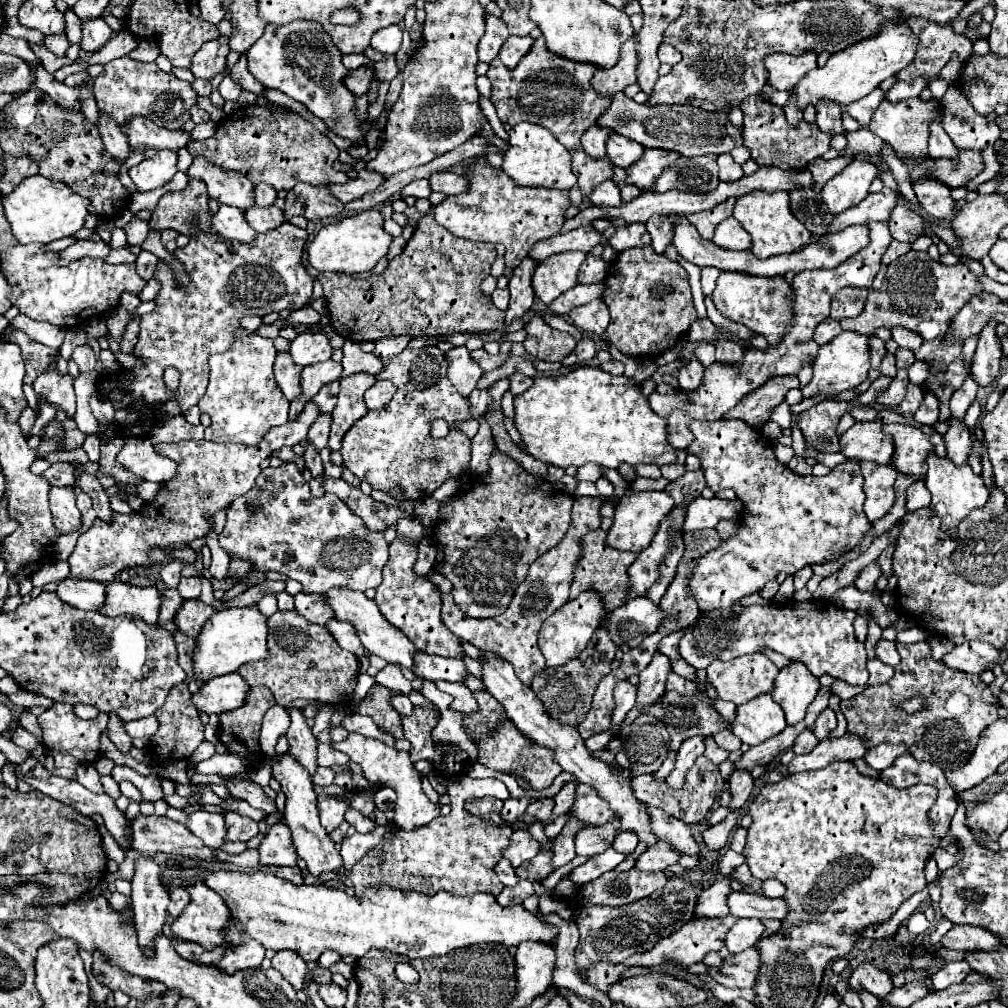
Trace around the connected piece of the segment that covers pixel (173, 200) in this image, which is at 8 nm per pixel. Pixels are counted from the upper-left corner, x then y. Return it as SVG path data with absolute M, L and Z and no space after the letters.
M191 179L183 191L165 193L159 199L149 219L149 227L159 233L163 229L175 229L177 233L189 233L191 225L201 225L203 231L209 231L211 215L209 215L208 201L205 183Z

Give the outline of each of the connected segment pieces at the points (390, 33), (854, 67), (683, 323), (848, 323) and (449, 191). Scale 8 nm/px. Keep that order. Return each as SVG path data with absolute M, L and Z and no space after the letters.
M391 25L385 29L379 29L369 43L379 53L397 53L401 47L401 27Z
M883 23L879 35L869 37L861 43L855 43L841 53L833 53L825 67L809 71L793 89L793 95L797 97L797 109L805 111L807 105L817 107L819 101L839 103L841 107L867 97L883 79L895 75L897 71L905 69L917 51L917 37L911 33L911 29L903 23Z
M637 247L619 253L609 265L601 299L611 311L611 323L601 335L601 341L629 357L661 355L671 349L697 319L687 271L665 255L657 255L653 247Z
M909 251L887 267L883 285L869 293L863 313L855 319L841 319L841 327L845 331L873 335L873 331L879 327L891 329L895 325L903 325L903 327L911 329L913 333L921 335L923 345L915 351L915 359L929 365L929 375L923 385L927 391L937 395L939 405L941 405L939 421L945 423L951 417L949 399L953 395L953 389L949 383L941 381L941 373L945 373L947 365L961 353L961 343L947 345L945 335L949 331L953 317L963 309L965 303L969 303L969 299L973 295L977 295L981 291L983 291L983 285L967 269L965 263L945 267L939 261L933 261L925 251Z
M441 171L429 177L431 191L441 191L443 195L459 195L469 189L467 179L463 175L457 175L453 171Z

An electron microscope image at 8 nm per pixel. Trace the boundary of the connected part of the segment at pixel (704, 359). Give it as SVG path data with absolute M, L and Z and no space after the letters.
M699 343L695 347L695 355L701 361L701 365L707 367L707 365L711 365L711 361L715 361L715 347L711 343Z

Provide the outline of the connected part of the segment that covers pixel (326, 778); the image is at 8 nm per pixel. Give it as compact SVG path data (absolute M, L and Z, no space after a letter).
M317 767L317 771L313 773L313 783L327 787L333 783L333 777L335 777L335 773L329 767Z

